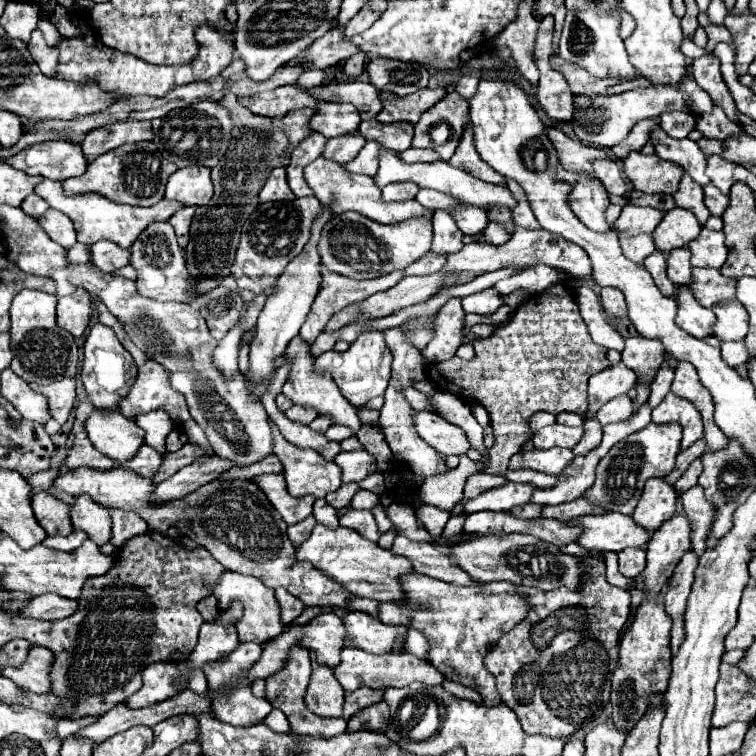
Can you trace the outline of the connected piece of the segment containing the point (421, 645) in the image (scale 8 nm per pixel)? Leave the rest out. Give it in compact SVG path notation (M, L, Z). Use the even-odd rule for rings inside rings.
M410 627L410 653L416 657L422 657L422 659L428 659L428 655L430 655L428 637L414 627Z

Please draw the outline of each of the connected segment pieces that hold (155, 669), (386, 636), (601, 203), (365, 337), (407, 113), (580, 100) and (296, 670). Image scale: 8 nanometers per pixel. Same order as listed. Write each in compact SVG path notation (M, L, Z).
M174 663L148 665L144 669L142 689L130 695L124 701L124 705L130 709L142 709L142 707L150 707L172 697L176 693L176 689L172 689L172 669L176 669Z
M346 613L342 617L346 627L344 647L360 647L368 653L390 653L396 637L406 637L404 627L384 625L380 619L368 617L366 613Z
M560 167L560 181L572 181L572 211L592 231L608 233L612 227L606 221L606 209L610 205L604 185L596 177L580 177Z
M364 329L346 353L326 351L326 353L318 355L314 369L316 369L316 373L332 375L334 383L338 385L340 393L348 399L348 403L352 403L354 407L362 407L368 399L382 395L390 381L392 353L384 341L384 331Z
M424 87L408 97L396 97L392 93L384 93L384 109L376 115L380 123L394 123L394 121L408 121L418 123L420 115L434 107L440 99L444 99L446 89L444 87Z
M686 67L686 75L682 77L682 81L678 85L650 85L644 89L632 89L614 97L604 97L604 99L588 99L588 97L574 97L574 117L572 117L572 127L576 137L586 143L586 145L594 145L594 147L612 147L616 143L620 143L630 129L642 121L642 119L650 119L650 117L658 117L660 113L668 111L668 109L676 109L676 111L686 111L686 113L706 113L712 109L712 99L710 95L694 81L690 67Z
M292 647L288 651L288 659L280 671L270 675L266 679L266 699L272 703L272 707L280 709L292 727L292 733L296 735L308 735L316 739L332 739L336 735L342 735L346 731L346 721L342 717L330 719L330 717L316 717L314 713L308 713L304 705L304 689L308 687L308 677L310 677L310 657L304 647Z

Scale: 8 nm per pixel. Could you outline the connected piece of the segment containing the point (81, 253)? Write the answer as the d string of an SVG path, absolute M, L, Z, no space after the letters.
M76 243L70 251L68 251L68 263L70 265L80 265L80 263L88 263L88 247L82 243Z

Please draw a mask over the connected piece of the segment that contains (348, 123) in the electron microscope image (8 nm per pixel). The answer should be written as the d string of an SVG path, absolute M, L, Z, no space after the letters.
M318 103L318 113L312 117L310 127L324 137L354 135L360 125L360 113L354 105L348 103Z

